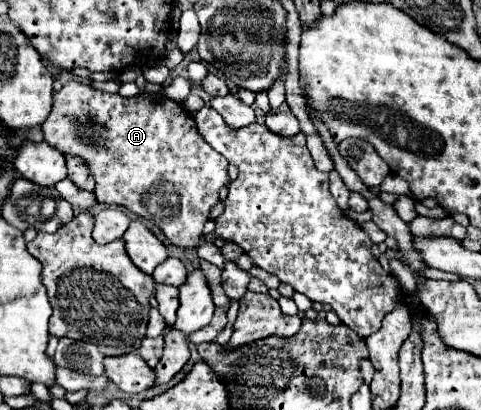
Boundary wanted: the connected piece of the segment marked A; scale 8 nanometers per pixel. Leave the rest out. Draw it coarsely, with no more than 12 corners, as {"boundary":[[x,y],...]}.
{"boundary":[[67,82],[45,142],[197,248],[227,160],[163,94]]}

